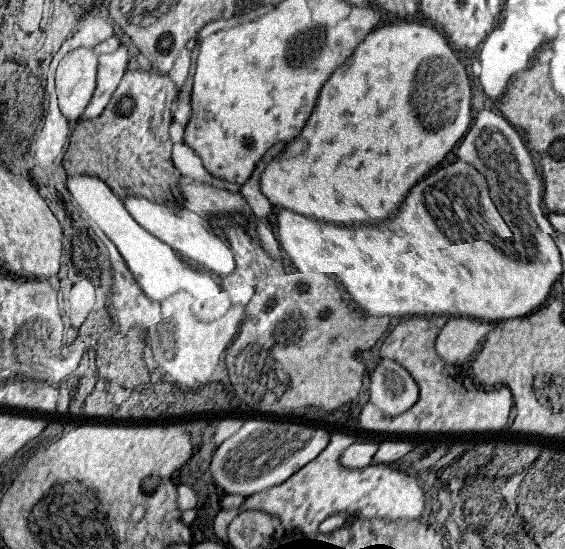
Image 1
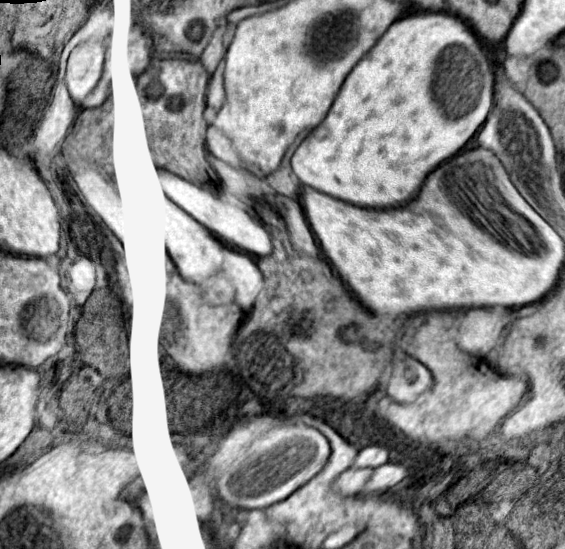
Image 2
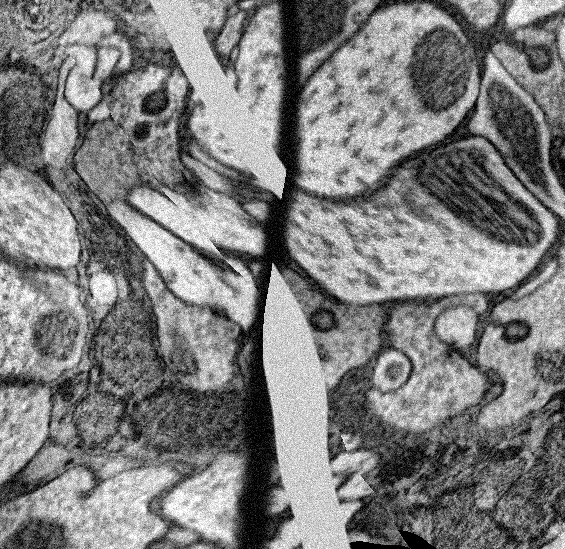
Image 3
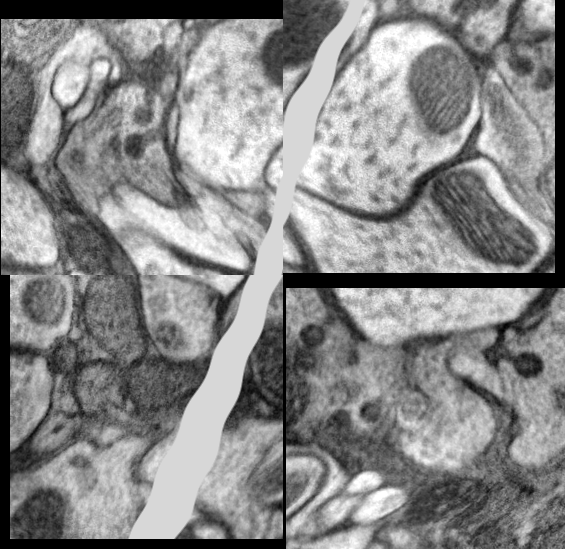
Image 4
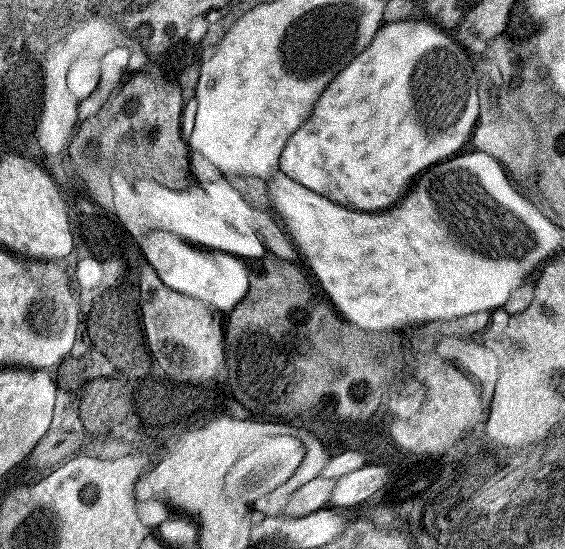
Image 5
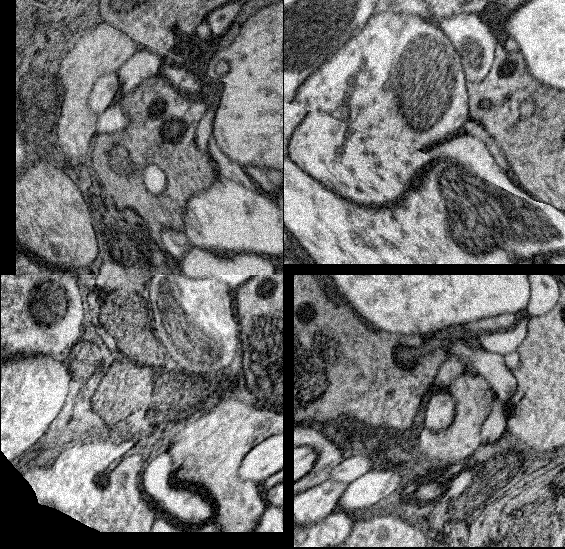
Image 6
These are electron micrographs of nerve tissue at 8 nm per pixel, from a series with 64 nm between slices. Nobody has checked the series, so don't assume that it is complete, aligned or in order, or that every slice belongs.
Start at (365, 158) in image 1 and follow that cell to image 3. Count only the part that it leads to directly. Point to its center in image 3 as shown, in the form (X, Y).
(350, 126)

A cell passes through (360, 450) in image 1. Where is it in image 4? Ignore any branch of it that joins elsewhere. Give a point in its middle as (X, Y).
(337, 510)

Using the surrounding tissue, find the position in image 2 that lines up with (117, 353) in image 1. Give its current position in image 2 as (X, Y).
(94, 338)

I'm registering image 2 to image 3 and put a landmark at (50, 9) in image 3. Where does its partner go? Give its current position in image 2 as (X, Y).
(62, 10)

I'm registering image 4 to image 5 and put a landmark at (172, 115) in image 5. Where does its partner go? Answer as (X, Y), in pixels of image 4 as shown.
(155, 125)

